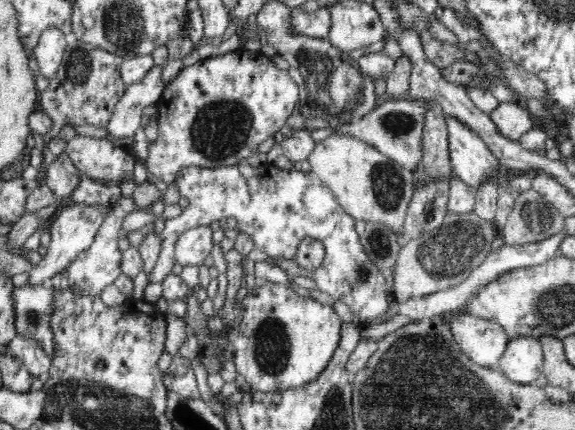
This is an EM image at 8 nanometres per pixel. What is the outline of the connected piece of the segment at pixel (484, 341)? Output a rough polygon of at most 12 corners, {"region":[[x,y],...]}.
{"region":[[474,315],[447,317],[471,361],[499,365],[510,340],[501,325]]}

